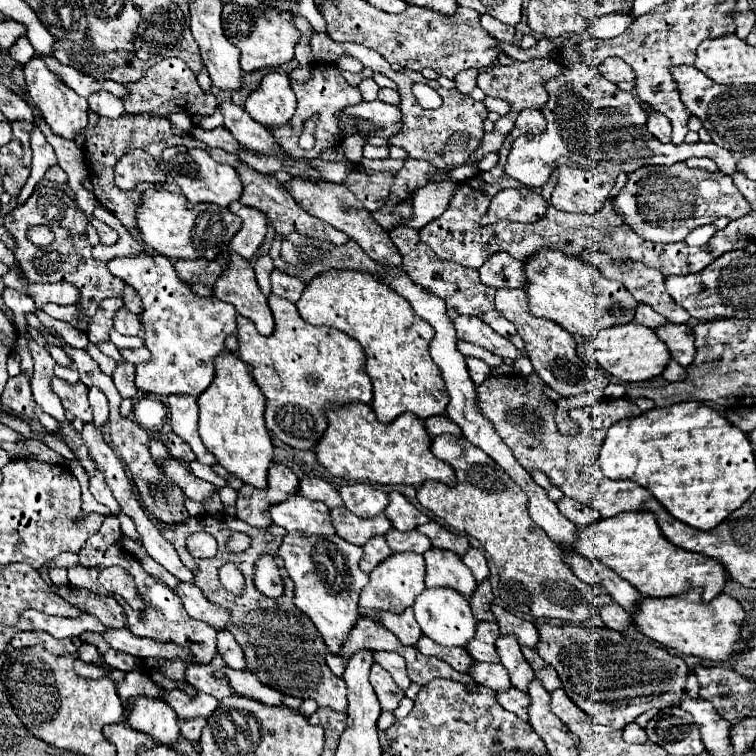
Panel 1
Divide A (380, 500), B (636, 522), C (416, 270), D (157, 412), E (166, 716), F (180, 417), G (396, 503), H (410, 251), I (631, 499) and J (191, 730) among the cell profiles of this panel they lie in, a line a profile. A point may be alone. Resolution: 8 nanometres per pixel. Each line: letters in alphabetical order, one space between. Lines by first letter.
A
B
C H
D
E
F
G
I
J

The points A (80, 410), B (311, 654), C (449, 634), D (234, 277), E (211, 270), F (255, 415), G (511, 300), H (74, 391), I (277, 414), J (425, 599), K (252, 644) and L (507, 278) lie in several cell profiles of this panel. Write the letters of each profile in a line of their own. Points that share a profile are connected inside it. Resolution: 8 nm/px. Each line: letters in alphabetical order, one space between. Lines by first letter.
A H
B K
C J
D
E
F
G
I
L

